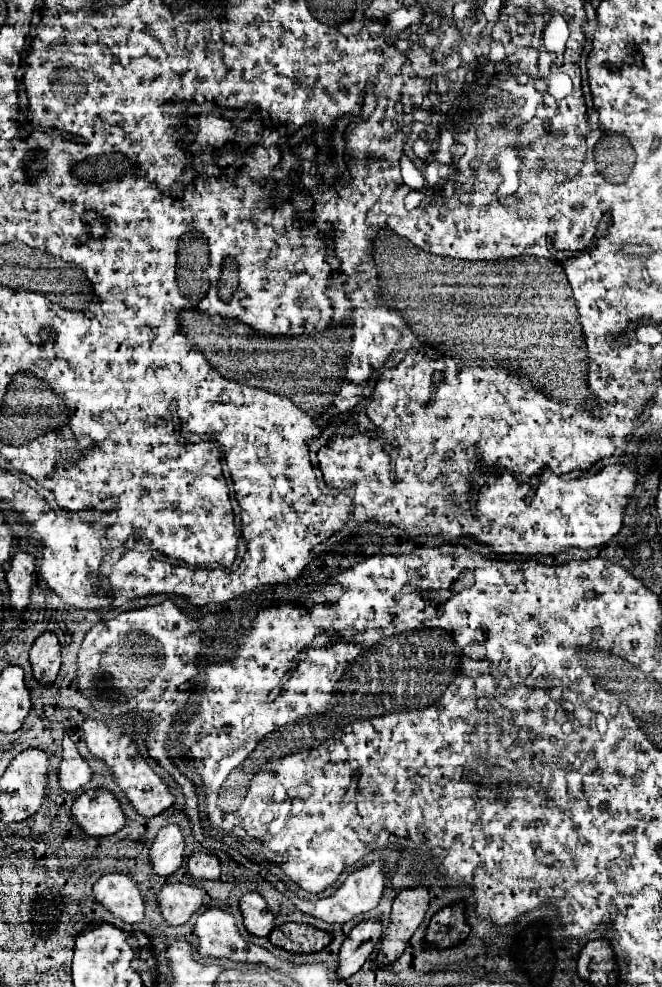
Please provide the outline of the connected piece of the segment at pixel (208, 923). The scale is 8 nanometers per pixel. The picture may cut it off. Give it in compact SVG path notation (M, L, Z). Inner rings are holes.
M210 908L196 918L194 924L198 936L198 950L202 956L230 958L236 962L264 962L268 966L276 966L276 958L266 952L262 956L260 946L248 942L236 928L234 914L218 908Z

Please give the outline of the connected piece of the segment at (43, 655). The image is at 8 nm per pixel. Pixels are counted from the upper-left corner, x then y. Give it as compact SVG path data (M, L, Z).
M44 632L36 638L30 650L34 678L42 684L54 682L60 670L60 642L54 632Z

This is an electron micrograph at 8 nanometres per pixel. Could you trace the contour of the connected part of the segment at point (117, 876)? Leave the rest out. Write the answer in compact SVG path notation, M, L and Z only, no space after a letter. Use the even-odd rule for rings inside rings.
M124 872L104 874L94 884L94 898L124 922L136 924L144 920L146 906L138 882L130 874Z

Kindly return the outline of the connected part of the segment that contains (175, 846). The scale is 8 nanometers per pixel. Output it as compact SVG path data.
M168 824L160 828L150 848L154 872L160 876L168 876L176 872L184 862L184 848L186 842L178 824Z

